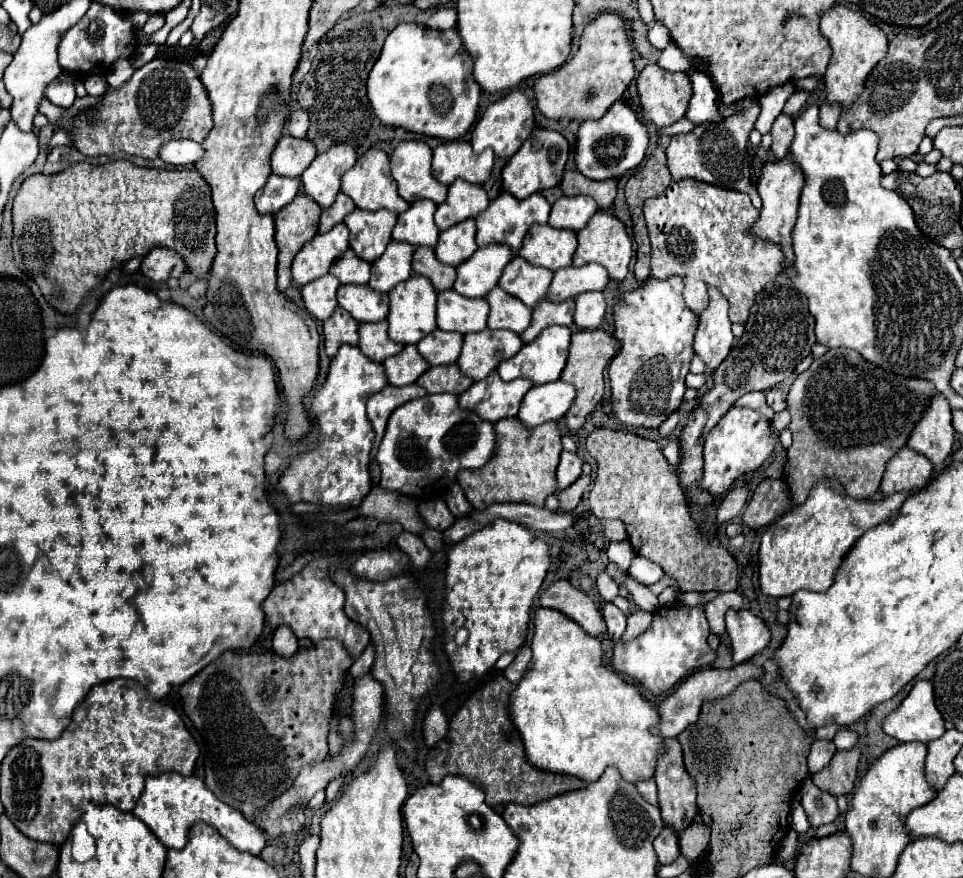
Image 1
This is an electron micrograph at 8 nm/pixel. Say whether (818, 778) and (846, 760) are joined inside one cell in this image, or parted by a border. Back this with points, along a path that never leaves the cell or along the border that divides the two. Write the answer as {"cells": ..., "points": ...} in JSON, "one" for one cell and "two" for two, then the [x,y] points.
{"cells":"one","points":[[834,775]]}

